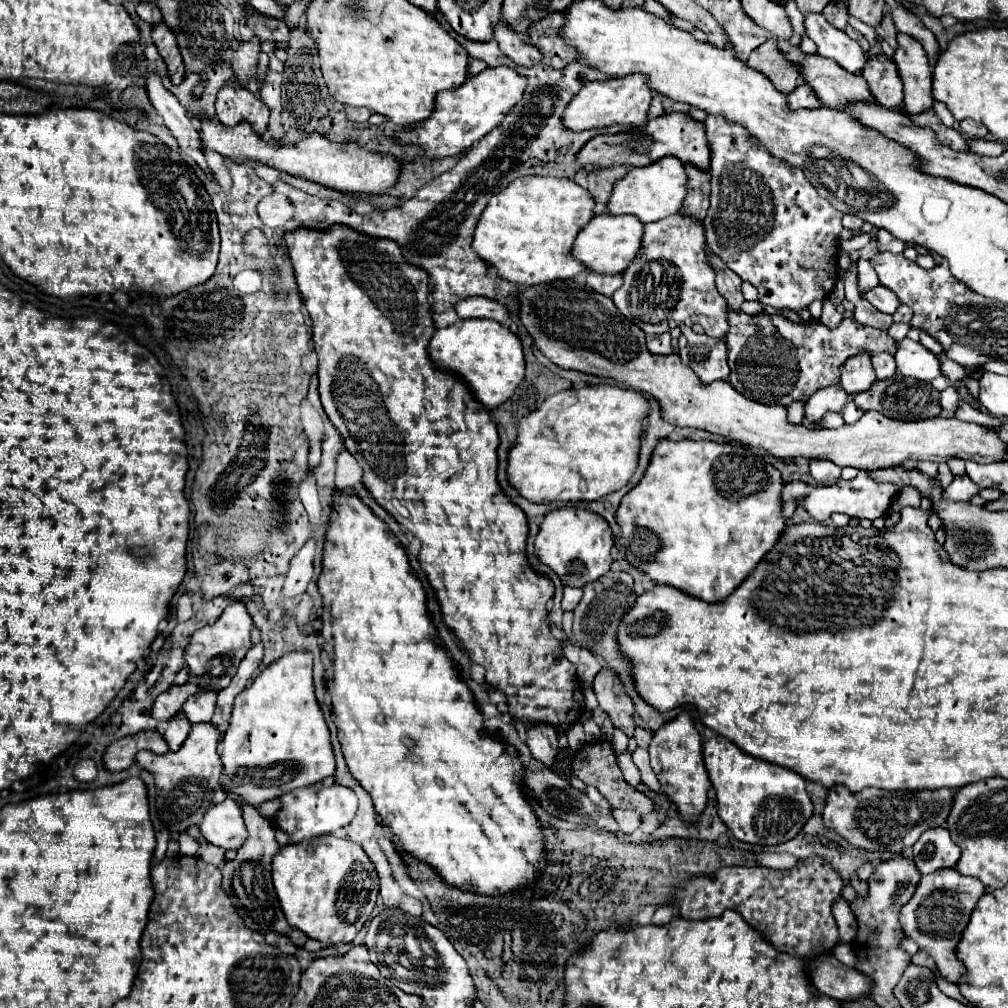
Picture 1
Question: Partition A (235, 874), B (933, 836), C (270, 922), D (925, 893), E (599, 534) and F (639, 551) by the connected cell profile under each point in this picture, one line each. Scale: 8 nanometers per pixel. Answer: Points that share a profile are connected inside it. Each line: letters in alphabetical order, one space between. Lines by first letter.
A C
B
D
E
F

